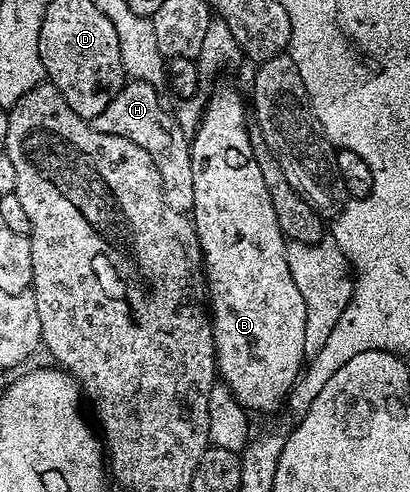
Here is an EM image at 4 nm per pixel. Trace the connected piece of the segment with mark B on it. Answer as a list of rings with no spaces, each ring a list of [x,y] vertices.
[[[222,88],[210,101],[208,99],[205,101],[204,111],[199,119],[198,126],[192,133],[190,157],[192,158],[192,186],[196,189],[192,219],[194,228],[198,231],[198,241],[202,247],[202,259],[208,289],[208,308],[212,313],[214,326],[214,359],[218,362],[217,375],[220,377],[221,383],[230,389],[231,394],[235,396],[243,409],[249,410],[251,413],[253,413],[252,411],[274,412],[281,404],[283,407],[287,403],[289,394],[294,385],[297,384],[308,360],[306,343],[304,342],[306,307],[304,306],[304,298],[300,298],[300,290],[296,287],[296,282],[292,282],[292,270],[288,270],[288,258],[286,257],[288,241],[276,222],[276,210],[272,210],[272,198],[268,198],[268,186],[264,186],[264,177],[260,174],[256,154],[252,154],[252,142],[250,141],[248,127],[248,104],[247,101],[246,104],[242,101],[242,96],[236,89]]]

